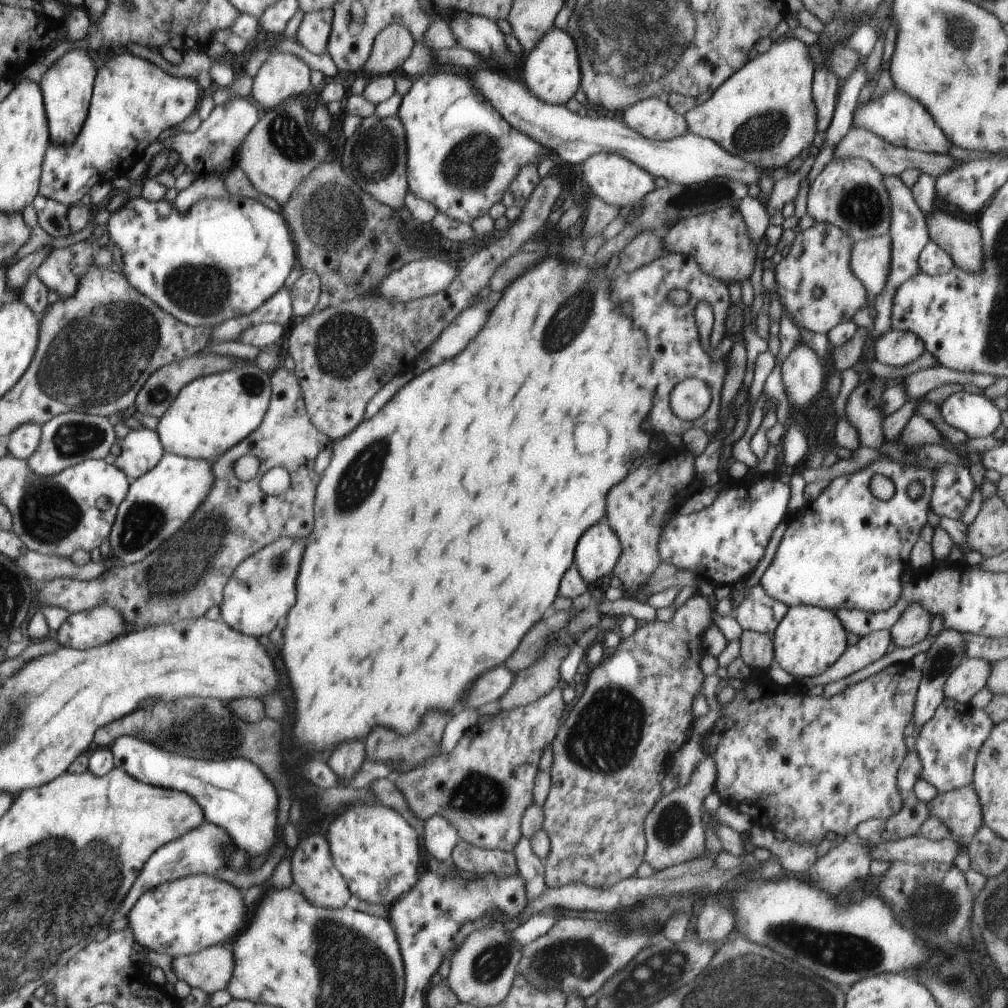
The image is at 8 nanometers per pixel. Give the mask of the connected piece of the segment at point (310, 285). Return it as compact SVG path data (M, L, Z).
M304 271L290 291L295 319L301 320L316 310L320 292L322 288L318 274L313 271Z

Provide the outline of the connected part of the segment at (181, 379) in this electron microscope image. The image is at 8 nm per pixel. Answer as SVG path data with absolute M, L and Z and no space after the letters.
M216 353L198 354L182 360L176 360L176 362L170 362L170 364L162 366L162 368L151 374L151 378L148 378L146 384L140 389L134 409L146 416L160 418L170 408L170 405L176 400L178 393L186 384L214 373L232 370L232 368L234 366L232 367L232 360L228 356Z

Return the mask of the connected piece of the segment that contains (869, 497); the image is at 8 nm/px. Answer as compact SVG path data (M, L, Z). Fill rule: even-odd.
M881 458L880 462L872 462L872 464L854 473L842 475L830 481L829 485L824 488L816 500L806 503L805 506L802 506L802 508L796 510L794 514L787 518L787 526L780 544L776 549L774 558L760 579L760 584L762 584L762 588L766 590L766 594L772 596L772 598L776 598L776 600L780 600L780 602L784 602L788 607L812 605L832 611L847 608L873 613L890 610L890 608L899 601L903 586L902 575L910 564L910 553L912 552L912 548L914 548L914 544L921 539L922 529L927 525L928 512L932 510L932 508L930 508L930 499L934 492L934 474L936 474L936 470L938 470L938 465L935 468L918 468L918 470L916 470L916 468L910 466L910 464L904 464L904 466L902 466L902 464L896 464L894 460L882 460ZM874 474L882 474L882 476L886 476L886 478L892 480L895 487L895 495L891 499L883 501L872 495L870 491L870 480L872 480ZM912 482L920 482L922 488L924 488L923 495L916 500L912 500L912 498L908 496L908 486L910 486Z

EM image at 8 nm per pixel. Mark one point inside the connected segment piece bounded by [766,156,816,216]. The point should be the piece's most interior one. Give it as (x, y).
(785, 190)

